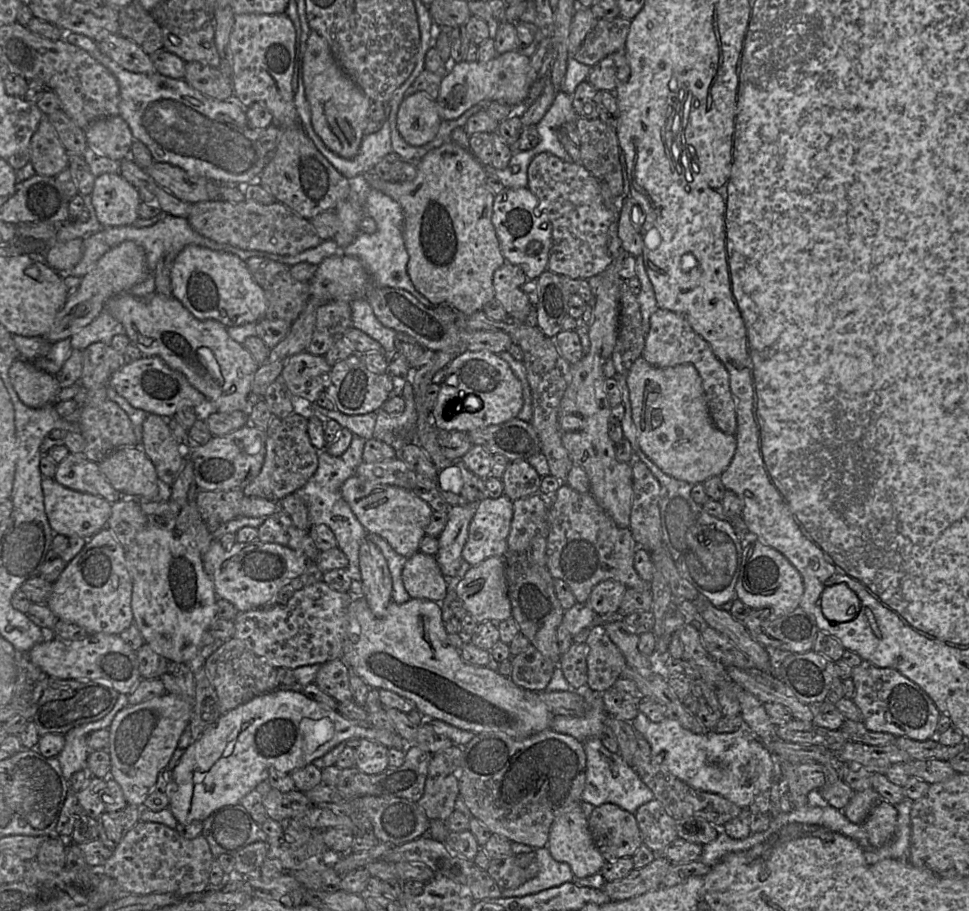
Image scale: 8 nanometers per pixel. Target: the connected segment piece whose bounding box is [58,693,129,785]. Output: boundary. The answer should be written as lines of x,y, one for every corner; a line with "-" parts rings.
120,693
113,709
102,719
75,727
64,734
65,745
58,759
69,785
72,774
87,768
87,758
90,753
87,745
88,736
92,732
108,728
116,714
128,705
128,695

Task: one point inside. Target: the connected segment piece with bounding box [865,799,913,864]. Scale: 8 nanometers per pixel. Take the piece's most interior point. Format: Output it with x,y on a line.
898,848

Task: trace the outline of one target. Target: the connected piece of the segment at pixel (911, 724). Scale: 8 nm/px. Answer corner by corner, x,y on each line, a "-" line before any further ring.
868,661
853,667
855,693
852,701
862,714
862,723
873,732
890,733
917,741
936,738
941,714
934,701
916,683
891,668
879,668

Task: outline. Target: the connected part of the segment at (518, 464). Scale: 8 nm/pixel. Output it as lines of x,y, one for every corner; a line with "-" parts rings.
514,460
501,477
503,493
512,501
538,493
541,478
526,460

